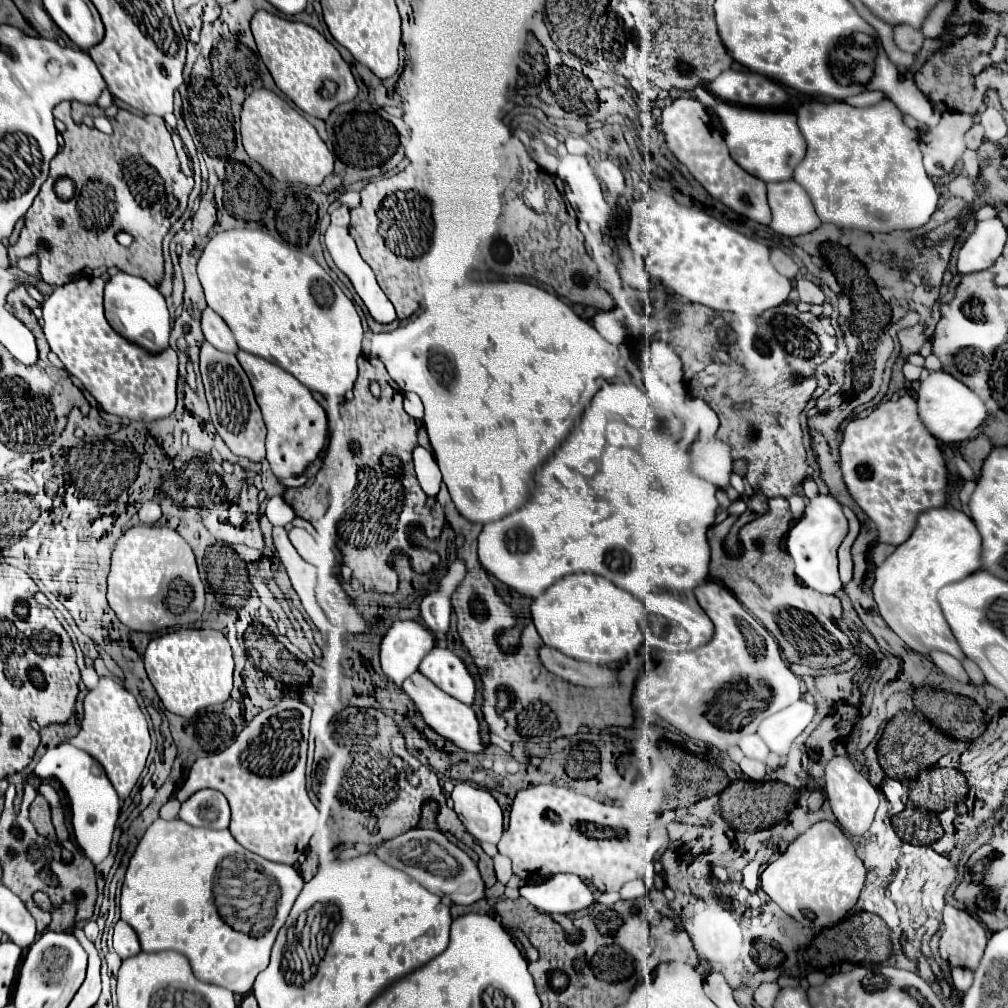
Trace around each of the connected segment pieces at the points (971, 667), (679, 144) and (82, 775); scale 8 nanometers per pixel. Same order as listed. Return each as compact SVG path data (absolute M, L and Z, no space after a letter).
M965 659L963 661L965 663L965 669L967 669L967 673L969 673L969 677L971 677L971 683L975 685L977 681L983 685L985 683L985 677L983 677L983 673L981 673L981 669L973 663L973 661L969 661L969 659Z
M679 97L675 99L669 107L663 109L663 119L661 119L661 129L665 133L665 141L673 155L691 171L691 175L705 187L705 191L731 207L733 211L769 225L771 221L771 209L767 203L767 189L765 183L749 173L745 173L731 157L725 147L721 131L715 127L711 115L707 109L691 97Z
M59 745L49 749L41 761L35 767L35 775L41 779L55 777L61 781L61 785L67 791L69 801L73 803L73 833L83 849L83 853L93 861L93 865L99 865L107 855L113 839L113 829L119 817L119 797L111 785L111 781L105 777L105 771L89 753L83 749L77 749L73 745Z

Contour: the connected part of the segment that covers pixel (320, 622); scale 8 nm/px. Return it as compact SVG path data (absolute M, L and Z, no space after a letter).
M273 527L273 543L275 543L279 559L285 565L285 569L289 573L289 579L293 583L293 589L297 591L297 595L299 595L305 611L307 611L307 615L319 627L319 631L323 635L327 635L331 631L331 625L329 625L327 617L323 615L321 607L317 605L315 593L313 593L313 589L315 589L315 577L317 577L315 567L301 559L301 555L291 545L285 527Z

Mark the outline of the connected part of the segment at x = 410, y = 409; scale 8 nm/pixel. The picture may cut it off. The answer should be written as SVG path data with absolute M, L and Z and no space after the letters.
M405 393L405 411L407 411L413 419L421 419L421 417L423 417L423 403L421 403L419 395L415 395L415 393Z

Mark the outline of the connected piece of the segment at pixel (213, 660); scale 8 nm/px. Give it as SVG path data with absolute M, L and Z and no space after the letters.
M179 629L151 639L145 649L145 671L167 711L193 717L197 711L225 703L233 689L233 655L227 637L213 629Z

